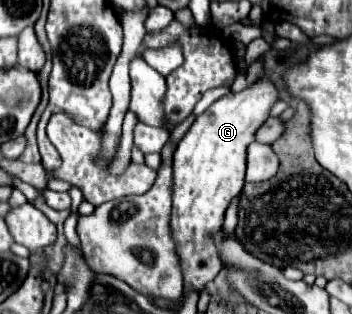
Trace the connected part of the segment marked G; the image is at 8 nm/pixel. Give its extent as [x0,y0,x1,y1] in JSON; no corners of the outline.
[171,76,279,290]

